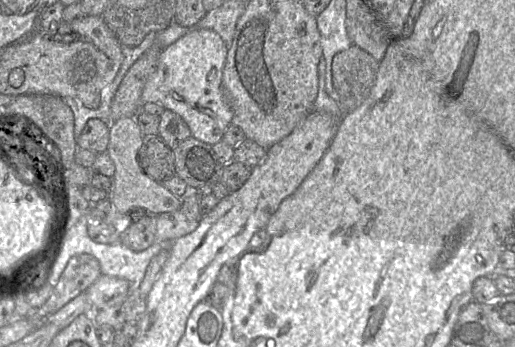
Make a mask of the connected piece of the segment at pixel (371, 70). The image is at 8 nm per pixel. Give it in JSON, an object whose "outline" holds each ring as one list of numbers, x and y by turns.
{"outline":[[355,45,334,56,332,62,333,91,329,97,339,106,342,117,357,109,370,96,377,79,378,69,379,62]]}

